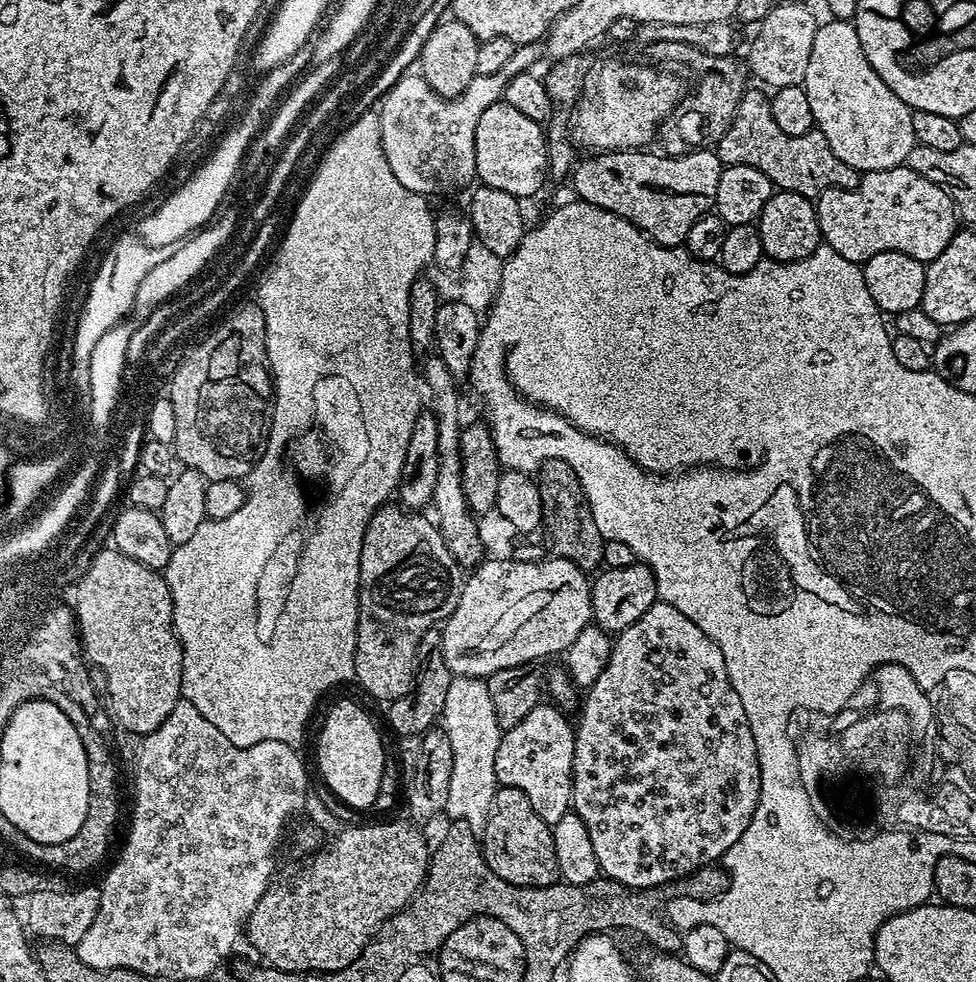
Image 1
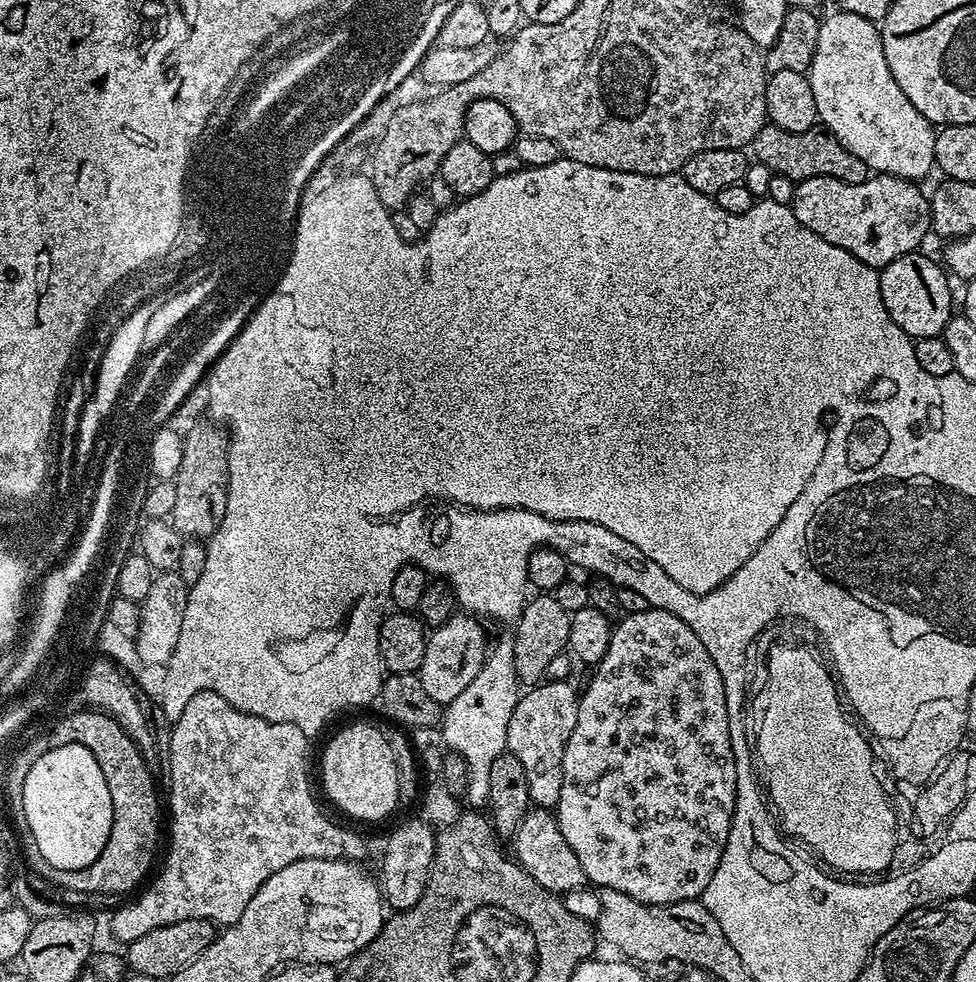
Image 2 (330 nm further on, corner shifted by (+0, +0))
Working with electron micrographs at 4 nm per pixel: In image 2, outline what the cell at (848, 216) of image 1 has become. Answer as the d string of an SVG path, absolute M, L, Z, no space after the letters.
M883 174L869 175L866 182L851 184L838 178L806 178L799 181L794 190L791 210L794 218L806 226L806 230L814 230L818 238L826 238L834 246L842 246L854 258L866 262L877 270L885 268L894 258L902 258L907 252L915 252L921 247L932 226L932 211L928 205L929 197L920 189L921 185L914 180L903 180L897 176Z

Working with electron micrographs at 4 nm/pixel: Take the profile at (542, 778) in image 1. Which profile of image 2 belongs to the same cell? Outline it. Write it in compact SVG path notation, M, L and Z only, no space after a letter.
M548 680L529 687L521 695L518 706L514 706L514 714L510 714L507 751L522 762L526 786L530 786L530 801L535 807L555 809L562 794L562 758L570 734L574 734L574 722L578 722L579 705L578 688L572 682Z

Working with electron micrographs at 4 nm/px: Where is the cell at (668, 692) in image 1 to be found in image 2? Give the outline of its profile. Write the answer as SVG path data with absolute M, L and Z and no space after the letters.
M647 608L641 612L629 612L619 617L612 629L610 646L606 654L595 665L592 681L588 689L579 693L578 722L574 722L574 734L566 742L566 754L562 758L562 794L558 798L554 815L560 823L562 838L570 842L570 850L578 854L578 862L584 871L584 879L597 889L622 890L643 904L673 904L683 900L699 900L718 870L718 862L724 853L728 835L732 829L732 819L736 809L736 772L734 734L728 725L726 690L718 666L706 654L706 646L698 639L698 634L674 614L657 608Z

